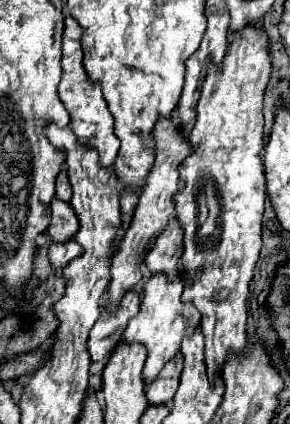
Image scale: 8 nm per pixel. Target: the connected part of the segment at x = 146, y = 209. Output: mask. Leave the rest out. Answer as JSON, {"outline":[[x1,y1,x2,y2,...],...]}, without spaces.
{"outline":[[176,116,160,118,158,124,156,124,156,130,154,130,154,138,156,138,154,154,156,154,156,160,154,160,154,166,152,166,152,170,150,170,150,174,146,178,144,188,142,188,140,202,138,202,138,206,134,210,132,224,130,224,128,232,124,234,124,240,120,242,120,252,112,258,112,280,110,280,110,286,108,286,108,302,106,302,106,306,112,308,112,310,116,310,120,298,134,284,140,282,140,278,142,278,140,264,144,262,144,254,148,254,148,250,152,248,152,240,158,238,158,234,166,228,166,224,174,216,174,196,182,188,178,168,184,162,186,154,194,146,190,144,190,140,184,134,176,134,176,122,172,122,172,118,176,118]]}

